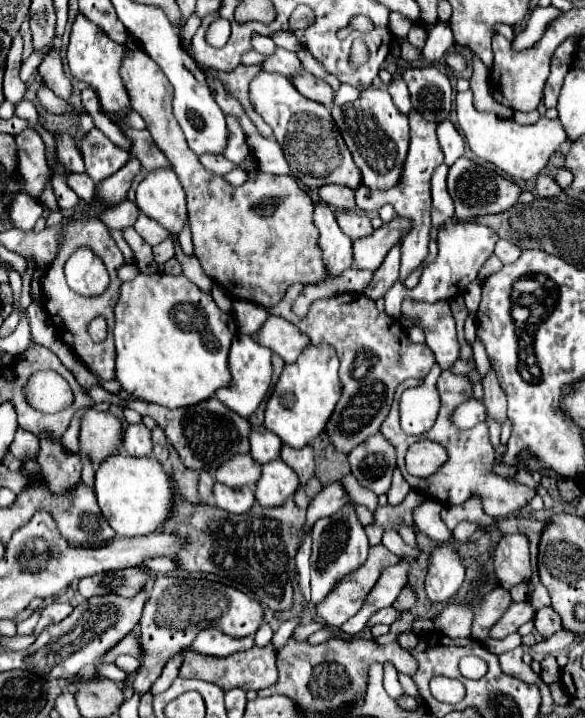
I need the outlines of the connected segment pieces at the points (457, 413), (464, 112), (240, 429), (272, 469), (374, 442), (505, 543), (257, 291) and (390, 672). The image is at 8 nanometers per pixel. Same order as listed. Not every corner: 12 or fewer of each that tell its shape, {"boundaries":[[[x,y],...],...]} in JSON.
{"boundaries":[[[476,398],[451,413],[451,423],[466,430],[486,420],[484,405]],[[457,93],[461,133],[479,159],[529,181],[565,141],[555,119],[519,125]],[[219,399],[149,415],[193,471],[249,453],[251,423]],[[281,459],[265,463],[255,497],[281,507],[299,489]],[[381,433],[349,453],[353,475],[377,495],[391,489],[397,453]],[[505,535],[493,551],[499,583],[529,581],[529,541]],[[127,49],[131,107],[171,161],[193,255],[231,301],[327,279],[291,175],[209,173],[159,65]],[[385,663],[385,689],[395,699],[403,693],[397,669]]]}

